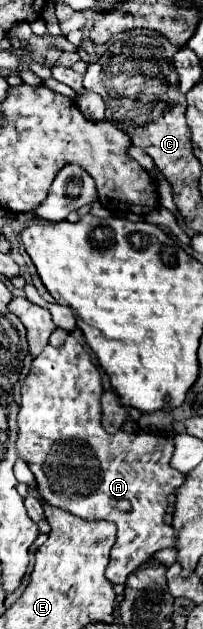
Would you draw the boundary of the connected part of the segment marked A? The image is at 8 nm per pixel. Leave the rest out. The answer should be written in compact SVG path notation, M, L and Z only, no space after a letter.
M68 337L62 347L44 347L40 357L32 361L30 373L22 383L22 405L18 413L16 451L36 475L40 495L54 507L68 509L82 519L106 519L118 525L118 539L110 553L106 577L118 585L152 553L176 545L176 529L164 523L168 495L186 481L186 475L170 465L174 445L170 437L154 433L106 433L102 427L102 383L88 349L76 339Z

